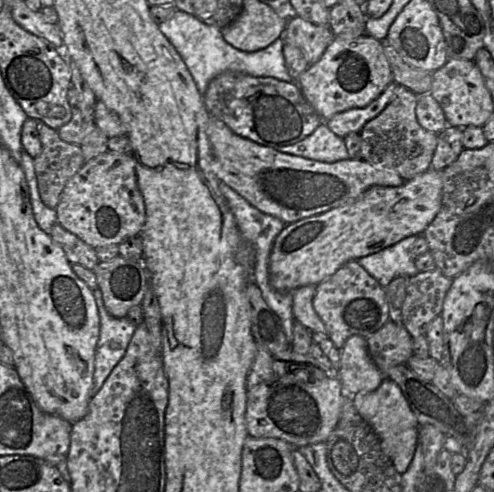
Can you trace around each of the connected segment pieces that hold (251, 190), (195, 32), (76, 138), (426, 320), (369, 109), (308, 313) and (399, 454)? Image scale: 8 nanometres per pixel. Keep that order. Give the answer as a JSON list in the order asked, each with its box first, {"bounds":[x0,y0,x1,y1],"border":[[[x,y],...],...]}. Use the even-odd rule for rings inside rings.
[{"bounds":[207,116,405,224],"border":[[[211,116],[207,135],[217,178],[253,207],[285,224],[351,203],[369,187],[397,187],[405,182],[397,172],[361,159],[327,163],[279,152],[235,134],[224,122]]]},{"bounds":[159,10,294,95],"border":[[[176,10],[170,19],[159,24],[159,29],[183,59],[202,95],[212,79],[228,71],[254,77],[272,77],[287,83],[294,82],[285,65],[283,37],[264,49],[255,52],[241,51],[223,39],[220,28],[207,25],[196,16],[180,10]]]},{"bounds":[57,62,108,161],"border":[[[69,62],[72,70],[68,90],[68,101],[72,118],[57,132],[68,143],[80,145],[85,161],[108,151],[108,137],[95,124],[95,108],[98,102],[95,93],[88,86],[74,62]]]},{"bounds":[401,268,452,338],"border":[[[439,268],[419,271],[416,275],[409,277],[401,307],[401,322],[412,338],[425,335],[433,319],[441,314],[443,302],[451,284],[452,279],[446,277]]]},{"bounds":[325,82,399,138],"border":[[[392,82],[367,106],[339,112],[329,120],[325,120],[326,125],[334,134],[341,138],[344,138],[349,133],[359,133],[363,126],[375,118],[392,100],[397,87],[399,87],[399,84]]]},{"bounds":[293,285,326,335],"border":[[[306,285],[297,288],[293,294],[293,317],[312,333],[326,335],[323,321],[313,308],[313,297],[317,285]]]},{"bounds":[353,377,420,474],"border":[[[386,377],[375,390],[354,395],[353,404],[360,416],[378,435],[381,448],[391,459],[395,469],[400,474],[404,473],[413,459],[420,426],[400,387]]]}]

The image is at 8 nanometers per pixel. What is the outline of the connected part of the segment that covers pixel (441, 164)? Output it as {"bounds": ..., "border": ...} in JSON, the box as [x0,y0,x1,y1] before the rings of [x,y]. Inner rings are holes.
{"bounds":[431,126,464,171],"border":[[[447,126],[437,134],[437,146],[431,161],[431,169],[441,171],[454,162],[464,150],[463,129]]]}

